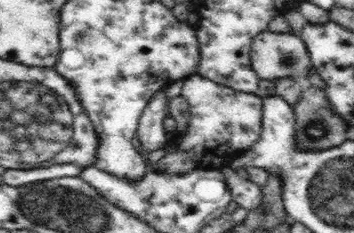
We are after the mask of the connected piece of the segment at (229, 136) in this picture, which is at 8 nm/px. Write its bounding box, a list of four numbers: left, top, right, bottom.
[154,75,263,176]

